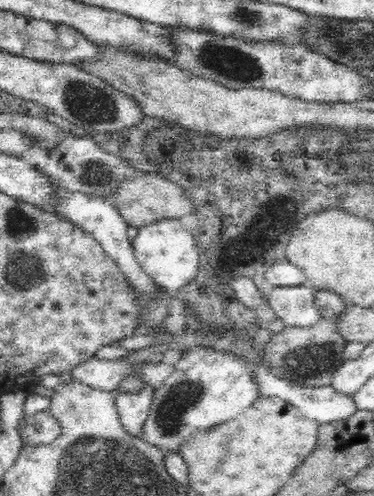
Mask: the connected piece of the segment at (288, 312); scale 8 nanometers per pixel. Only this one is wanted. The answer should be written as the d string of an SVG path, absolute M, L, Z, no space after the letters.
M288 286L286 288L265 288L269 306L285 322L286 326L316 326L324 316L316 304L314 286Z

